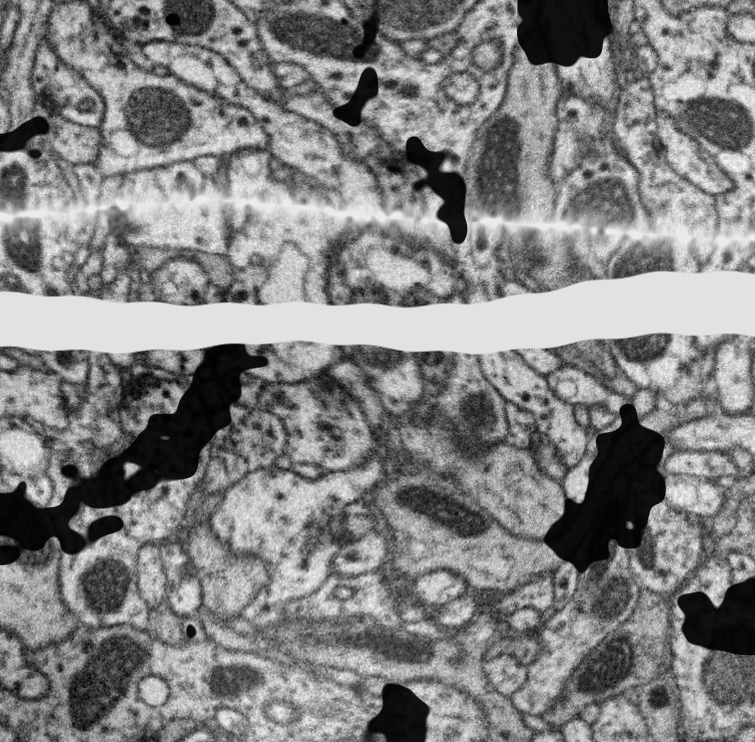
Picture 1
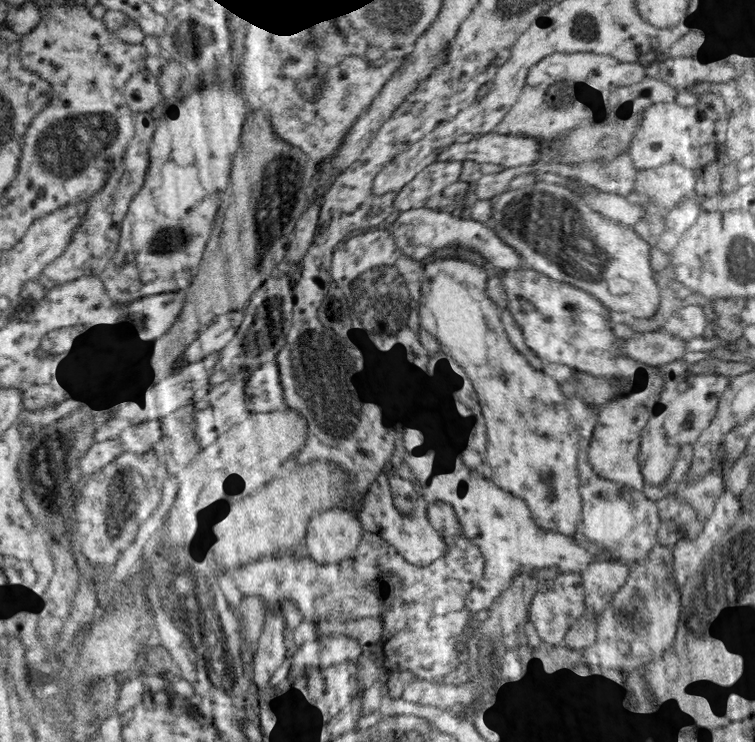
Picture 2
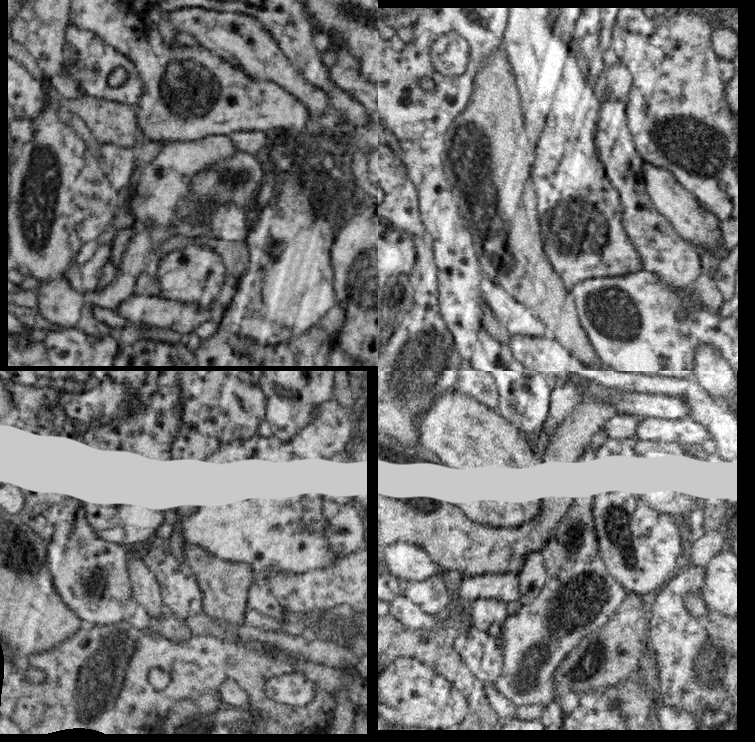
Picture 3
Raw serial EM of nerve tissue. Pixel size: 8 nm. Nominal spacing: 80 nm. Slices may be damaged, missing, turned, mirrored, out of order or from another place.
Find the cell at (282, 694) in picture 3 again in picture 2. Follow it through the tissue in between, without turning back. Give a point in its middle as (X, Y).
(423, 613)

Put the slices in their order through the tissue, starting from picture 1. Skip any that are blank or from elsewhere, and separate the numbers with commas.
1, 3, 2

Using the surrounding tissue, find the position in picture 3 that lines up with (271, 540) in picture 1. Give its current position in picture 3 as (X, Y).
(259, 535)

